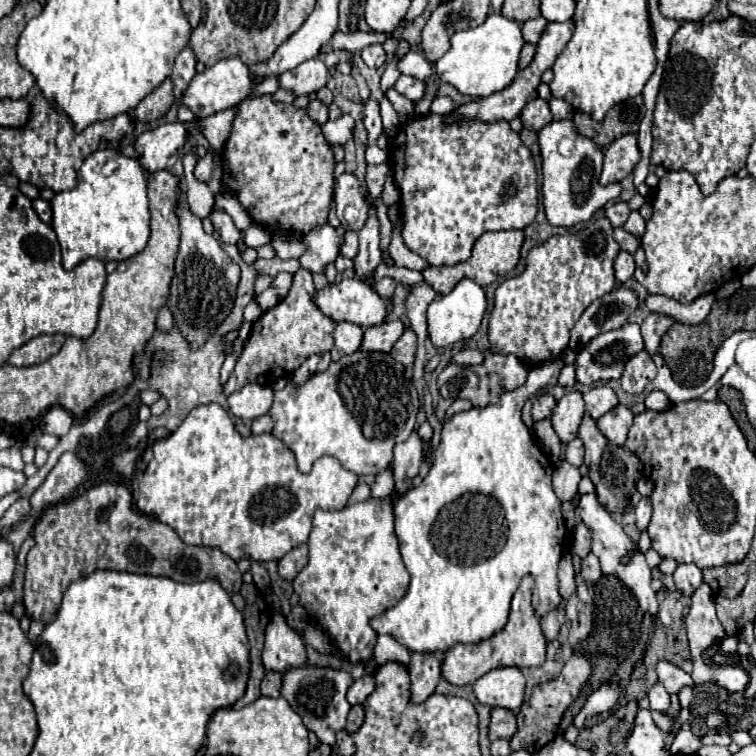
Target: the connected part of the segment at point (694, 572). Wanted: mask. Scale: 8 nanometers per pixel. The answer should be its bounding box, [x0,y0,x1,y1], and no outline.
[674,564,702,596]

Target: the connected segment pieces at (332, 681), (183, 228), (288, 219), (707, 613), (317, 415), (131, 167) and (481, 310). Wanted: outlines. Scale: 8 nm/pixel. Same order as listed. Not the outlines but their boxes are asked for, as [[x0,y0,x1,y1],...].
[[282,666,354,746],[168,204,240,350],[222,94,336,234],[686,584,728,658],[268,350,418,474],[50,150,150,270],[428,278,488,348]]

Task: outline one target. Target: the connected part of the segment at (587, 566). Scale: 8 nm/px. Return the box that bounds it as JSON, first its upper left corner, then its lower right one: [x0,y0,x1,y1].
[580,552,602,588]

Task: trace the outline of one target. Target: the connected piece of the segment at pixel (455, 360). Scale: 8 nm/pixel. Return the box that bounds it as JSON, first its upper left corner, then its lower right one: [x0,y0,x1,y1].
[450,348,484,366]

